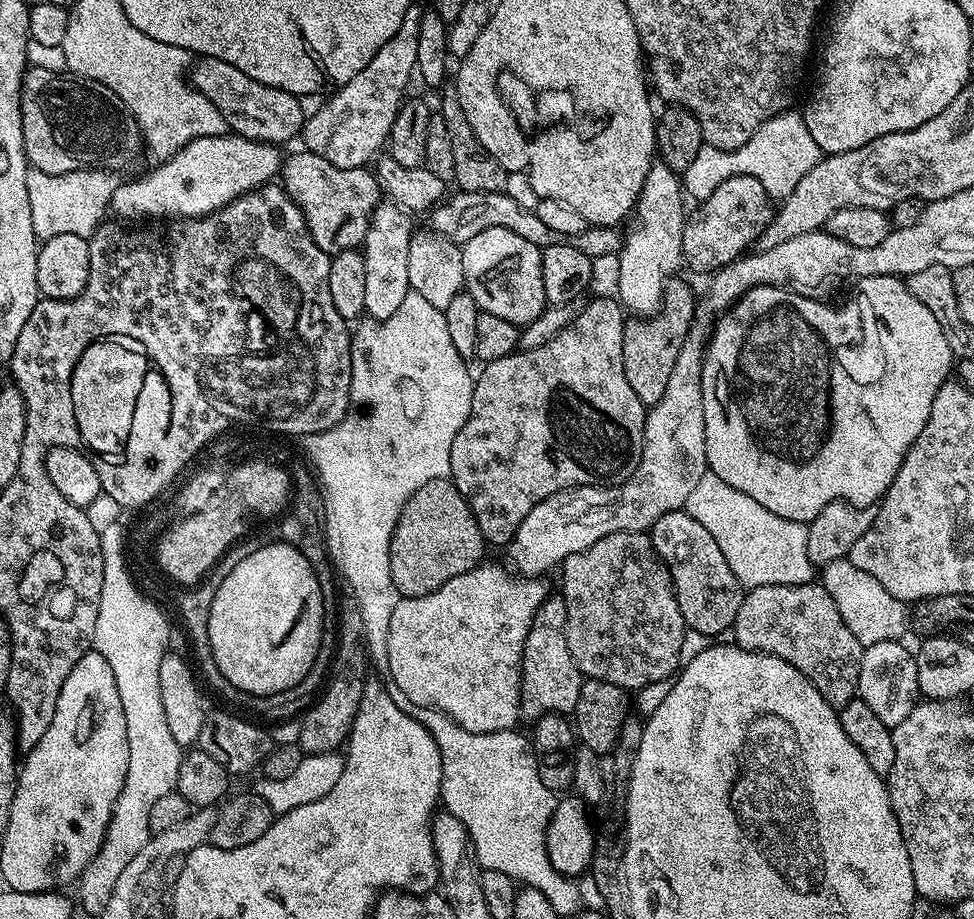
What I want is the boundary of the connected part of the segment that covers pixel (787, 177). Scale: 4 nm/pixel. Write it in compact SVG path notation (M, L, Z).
M785 110L772 116L764 123L758 131L742 146L727 152L721 148L715 148L705 144L702 150L698 150L698 155L694 157L694 162L686 166L682 174L682 187L693 201L699 202L706 199L722 182L735 176L749 176L758 178L762 186L766 186L766 194L771 196L773 201L783 201L785 196L789 196L806 178L806 174L822 158L822 153L818 142L810 138L810 130L806 130L806 122L803 115L796 110Z

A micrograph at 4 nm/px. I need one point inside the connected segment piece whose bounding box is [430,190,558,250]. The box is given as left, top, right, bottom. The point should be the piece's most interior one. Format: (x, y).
(458, 218)

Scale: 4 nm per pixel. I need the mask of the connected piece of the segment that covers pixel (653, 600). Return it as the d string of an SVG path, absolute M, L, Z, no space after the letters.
M648 532L606 534L602 538L598 538L598 542L594 542L594 546L566 557L562 565L562 571L564 571L562 599L566 602L566 618L568 619L566 622L566 642L570 646L570 654L574 654L574 662L578 666L581 676L590 680L610 682L614 686L625 690L639 690L645 688L648 684L669 679L681 667L682 638L686 631L686 625L682 618L682 610L678 610L678 598L672 585L672 576L668 572L667 566L664 565L663 558L654 550L652 538Z

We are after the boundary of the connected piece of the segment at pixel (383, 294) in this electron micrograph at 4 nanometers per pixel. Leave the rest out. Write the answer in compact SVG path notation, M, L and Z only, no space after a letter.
M381 202L372 211L372 220L364 235L362 251L366 262L366 306L365 313L371 319L382 321L390 318L402 298L409 292L410 270L406 270L406 261L410 258L410 242L414 235L413 217L398 204Z

